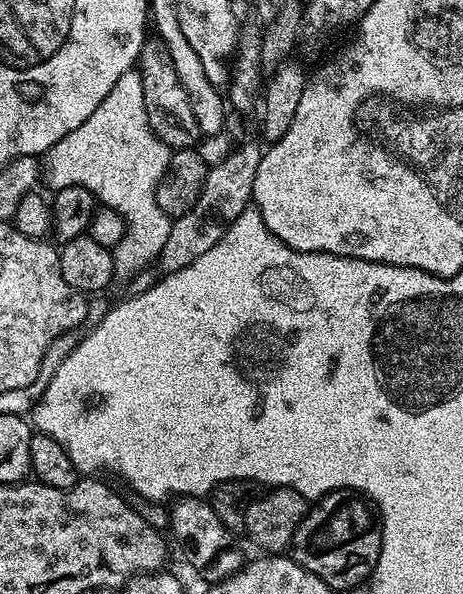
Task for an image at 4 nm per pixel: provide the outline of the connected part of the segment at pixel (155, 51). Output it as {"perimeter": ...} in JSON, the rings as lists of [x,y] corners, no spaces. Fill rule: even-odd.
{"perimeter":[[[159,38],[147,39],[142,45],[142,52],[138,55],[137,71],[142,74],[144,82],[144,110],[148,114],[150,128],[170,147],[171,150],[180,148],[194,148],[200,140],[202,131],[196,122],[196,114],[192,114],[192,102],[180,84],[179,75],[172,66],[168,50]]]}

